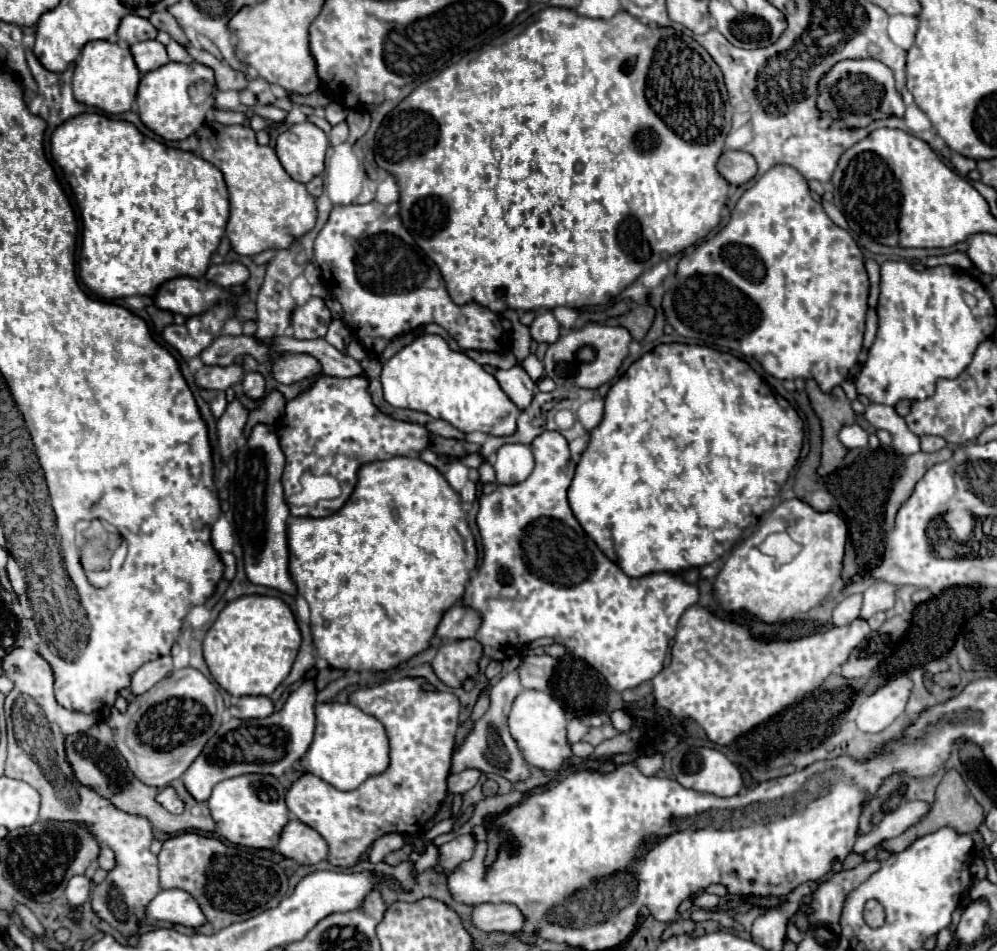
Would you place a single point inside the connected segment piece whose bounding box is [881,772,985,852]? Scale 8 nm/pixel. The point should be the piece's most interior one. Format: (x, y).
(954, 807)

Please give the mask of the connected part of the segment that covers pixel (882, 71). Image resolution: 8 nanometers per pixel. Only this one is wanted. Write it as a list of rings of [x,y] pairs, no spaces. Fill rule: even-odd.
[[[841,60],[821,78],[819,82],[819,94],[817,94],[817,108],[825,112],[833,120],[841,120],[845,128],[865,128],[877,118],[883,116],[903,116],[905,104],[901,94],[895,88],[893,72],[889,66],[885,66],[879,60]],[[873,84],[881,88],[881,96],[877,102],[873,102]]]

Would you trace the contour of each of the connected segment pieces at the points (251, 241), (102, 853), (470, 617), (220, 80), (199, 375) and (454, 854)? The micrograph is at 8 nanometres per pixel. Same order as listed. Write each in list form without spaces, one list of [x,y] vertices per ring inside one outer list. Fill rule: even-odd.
[[[209,120],[197,132],[197,138],[201,144],[201,158],[211,162],[225,176],[225,182],[229,188],[229,202],[231,202],[231,216],[227,222],[227,238],[231,242],[231,248],[237,254],[255,256],[269,248],[289,248],[297,238],[301,238],[305,232],[309,232],[315,226],[315,218],[317,218],[315,198],[307,192],[305,184],[295,182],[285,172],[285,168],[281,166],[281,162],[271,146],[257,144],[255,130],[251,126],[243,126],[243,124],[225,126],[217,120]]]
[[[103,846],[103,848],[99,850],[97,864],[99,864],[103,870],[111,870],[111,868],[115,866],[115,854],[113,854],[113,850],[107,848],[107,846]]]
[[[457,604],[451,610],[447,610],[445,616],[441,618],[441,622],[435,630],[435,640],[439,640],[439,642],[457,640],[459,642],[459,640],[473,638],[479,624],[481,624],[481,620],[471,608]]]
[[[217,60],[217,74],[215,74],[215,84],[217,90],[243,90],[247,86],[247,78],[243,72],[233,70],[227,62]]]
[[[231,364],[227,368],[221,368],[221,366],[203,366],[201,370],[197,370],[193,374],[193,380],[195,380],[195,384],[199,388],[223,392],[227,388],[233,388],[233,386],[241,384],[243,370],[237,364]]]
[[[469,834],[457,836],[455,840],[443,844],[439,848],[441,850],[441,864],[437,866],[437,870],[441,870],[441,872],[453,870],[457,864],[461,864],[463,860],[471,858],[473,848],[475,848],[475,842],[473,842],[473,838]]]

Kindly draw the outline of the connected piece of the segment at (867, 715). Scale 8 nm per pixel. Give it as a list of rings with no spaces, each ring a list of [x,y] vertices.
[[[907,676],[893,678],[891,682],[887,682],[861,702],[857,714],[857,726],[863,732],[871,734],[881,732],[905,710],[909,692],[911,692],[911,680]]]

